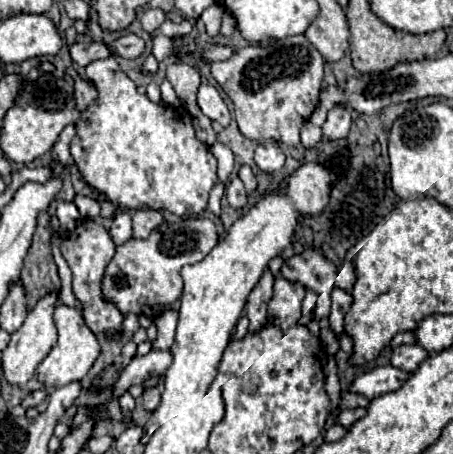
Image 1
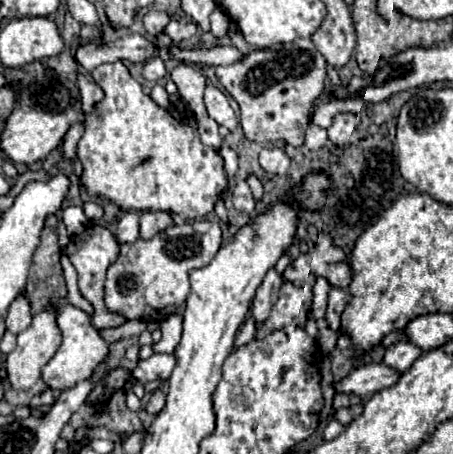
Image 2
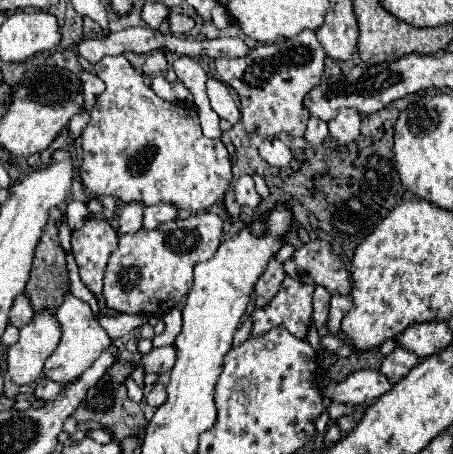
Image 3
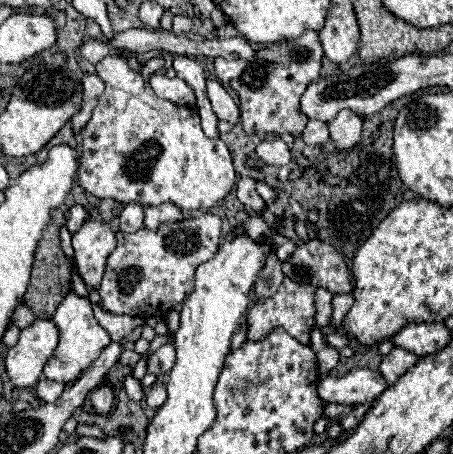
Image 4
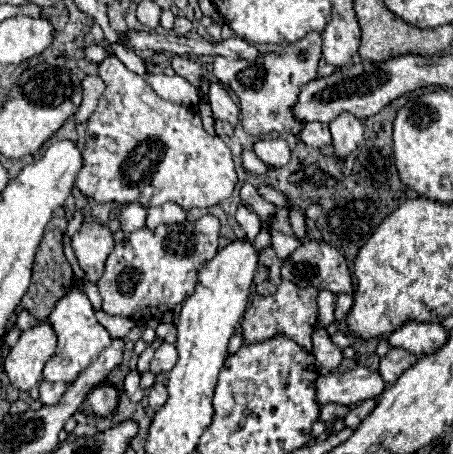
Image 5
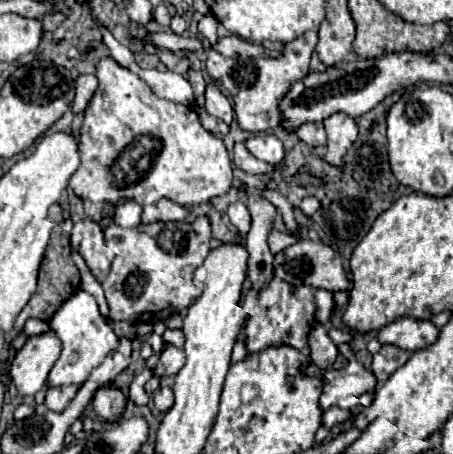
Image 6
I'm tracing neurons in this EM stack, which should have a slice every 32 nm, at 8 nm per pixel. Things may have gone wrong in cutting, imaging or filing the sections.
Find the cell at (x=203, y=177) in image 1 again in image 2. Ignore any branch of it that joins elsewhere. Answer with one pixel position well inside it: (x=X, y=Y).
(x=144, y=158)

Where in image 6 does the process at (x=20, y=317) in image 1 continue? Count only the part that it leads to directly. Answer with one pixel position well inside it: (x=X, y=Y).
(x=33, y=327)

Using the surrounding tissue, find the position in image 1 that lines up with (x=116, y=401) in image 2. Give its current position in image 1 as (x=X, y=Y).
(x=111, y=399)

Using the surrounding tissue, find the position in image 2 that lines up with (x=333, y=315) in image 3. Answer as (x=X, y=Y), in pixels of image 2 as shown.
(x=335, y=307)

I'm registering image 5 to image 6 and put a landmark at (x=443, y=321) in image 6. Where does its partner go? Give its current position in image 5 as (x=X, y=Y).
(x=449, y=324)

